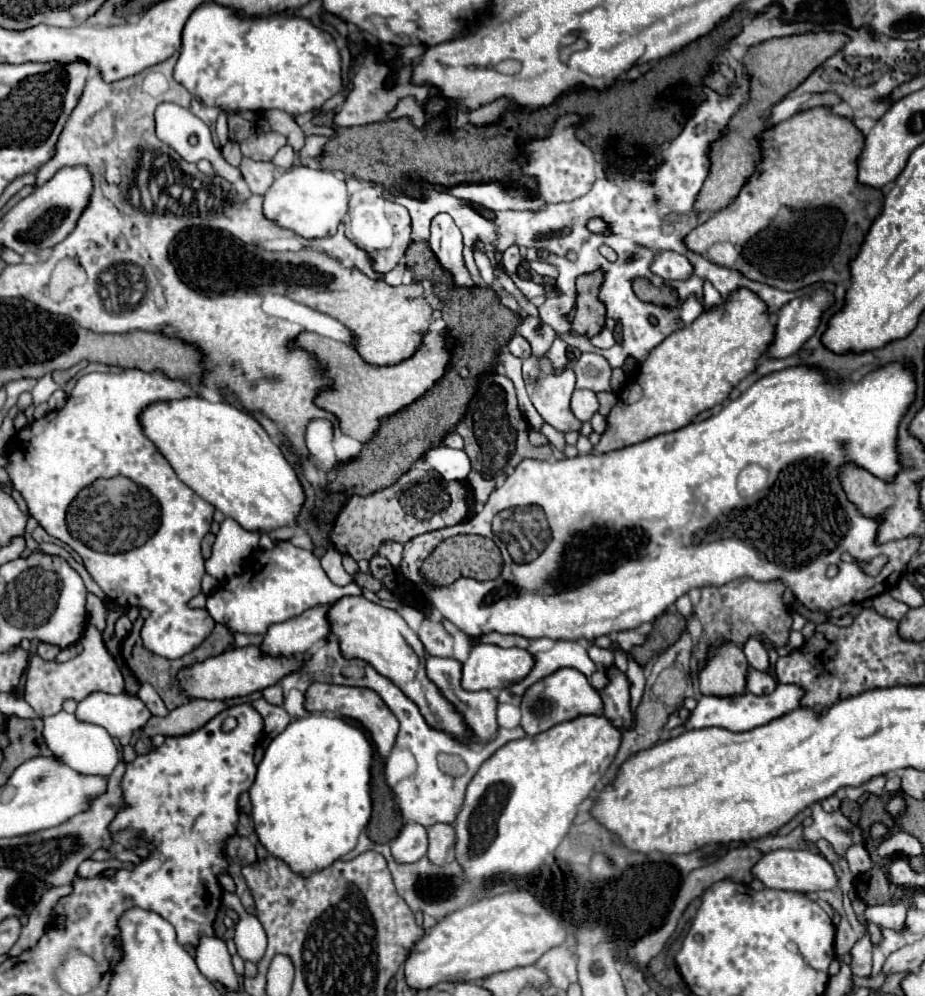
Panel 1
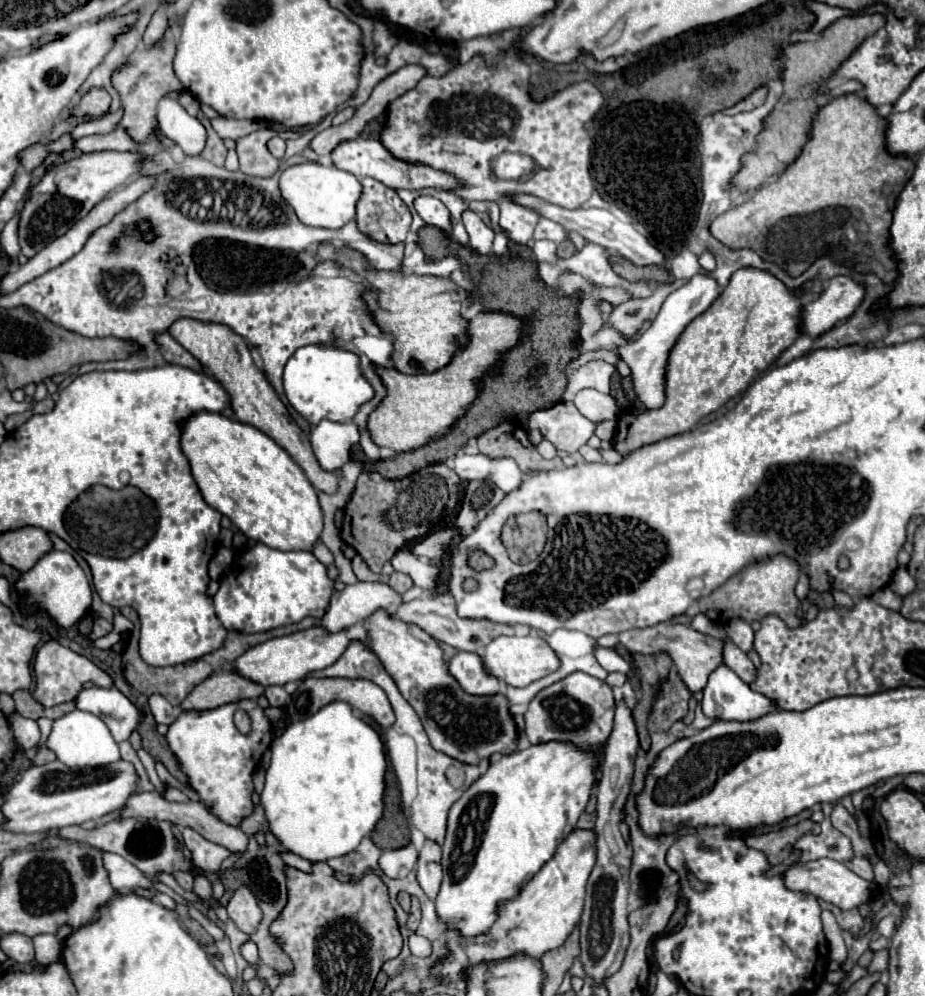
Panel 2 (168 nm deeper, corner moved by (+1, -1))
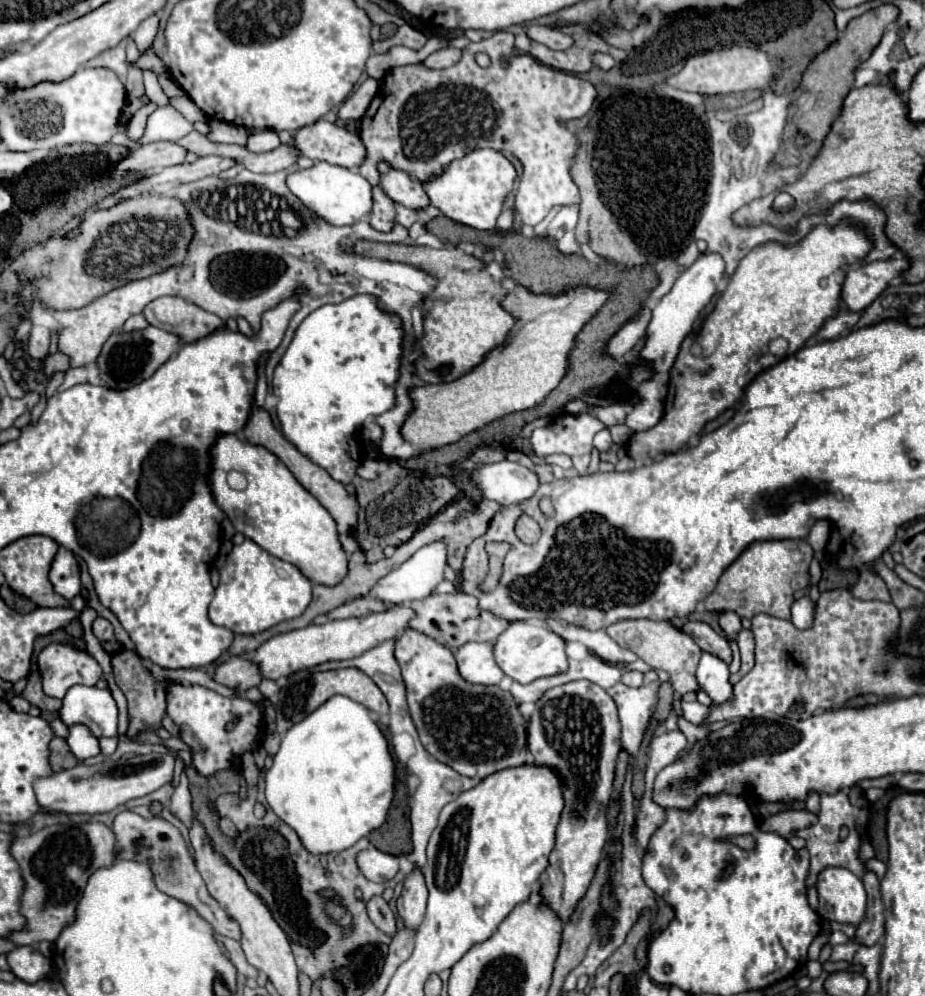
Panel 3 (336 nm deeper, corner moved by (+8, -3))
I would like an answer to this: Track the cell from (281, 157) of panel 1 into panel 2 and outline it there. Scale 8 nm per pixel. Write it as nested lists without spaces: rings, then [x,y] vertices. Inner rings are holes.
[[[274,136],[274,138],[270,138],[268,140],[268,150],[270,150],[270,154],[274,156],[274,158],[282,158],[284,156],[284,150],[286,150],[286,144],[284,144],[284,140],[282,138],[278,138],[278,136]]]

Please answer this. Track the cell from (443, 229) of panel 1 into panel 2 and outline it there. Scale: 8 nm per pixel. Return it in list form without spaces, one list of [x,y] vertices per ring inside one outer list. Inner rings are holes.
[[[420,194],[416,200],[414,200],[414,208],[416,212],[420,214],[420,218],[430,224],[430,226],[438,226],[446,232],[450,232],[450,212],[448,208],[434,196],[426,196],[426,194]]]

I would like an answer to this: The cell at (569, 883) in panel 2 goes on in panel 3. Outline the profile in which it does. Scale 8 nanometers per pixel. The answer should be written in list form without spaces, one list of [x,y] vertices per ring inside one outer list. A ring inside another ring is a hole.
[[[573,680],[547,690],[529,718],[527,750],[533,754],[535,764],[555,768],[563,780],[565,808],[557,826],[555,848],[549,854],[549,868],[539,876],[539,894],[557,918],[567,922],[585,896],[609,838],[605,808],[613,794],[615,756],[621,750],[615,702],[589,680]]]

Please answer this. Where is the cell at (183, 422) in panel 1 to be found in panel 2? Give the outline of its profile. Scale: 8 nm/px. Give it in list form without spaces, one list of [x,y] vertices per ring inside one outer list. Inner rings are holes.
[[[198,412],[182,426],[182,452],[190,460],[192,476],[204,500],[220,514],[228,516],[232,524],[244,532],[246,538],[262,542],[276,550],[306,550],[312,552],[324,528],[324,516],[318,502],[318,492],[308,482],[302,468],[282,450],[270,436],[262,434],[250,424],[226,418],[222,414]]]

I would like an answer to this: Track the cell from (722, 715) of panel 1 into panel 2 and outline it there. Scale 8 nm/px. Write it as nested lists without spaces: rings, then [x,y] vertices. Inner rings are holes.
[[[720,664],[708,678],[702,698],[702,710],[714,720],[748,722],[764,716],[774,708],[772,700],[750,690],[734,670]]]

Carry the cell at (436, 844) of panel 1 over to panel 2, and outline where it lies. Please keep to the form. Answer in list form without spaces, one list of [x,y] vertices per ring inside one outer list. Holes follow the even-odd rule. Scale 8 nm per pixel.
[[[430,840],[424,844],[424,848],[418,854],[418,884],[422,886],[424,894],[430,900],[436,898],[442,880],[440,858],[442,858],[442,848]]]

